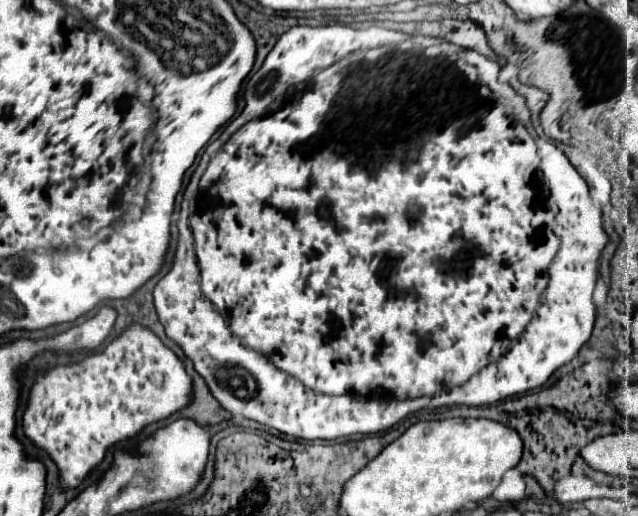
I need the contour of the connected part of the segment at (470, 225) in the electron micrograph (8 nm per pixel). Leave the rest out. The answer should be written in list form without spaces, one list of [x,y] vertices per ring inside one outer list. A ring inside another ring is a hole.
[[[294,26],[294,28],[290,28],[288,32],[284,32],[284,34],[278,38],[278,42],[274,44],[273,49],[269,52],[268,56],[266,56],[266,60],[264,60],[264,62],[268,62],[268,64],[262,64],[262,68],[260,68],[256,74],[252,74],[252,76],[248,78],[248,82],[246,82],[246,88],[244,88],[244,102],[246,102],[246,104],[244,104],[244,110],[242,110],[234,120],[230,120],[230,122],[224,126],[224,130],[220,132],[220,136],[218,136],[215,142],[209,143],[207,145],[208,147],[205,148],[201,160],[194,171],[194,173],[204,174],[202,180],[200,180],[200,194],[198,194],[198,198],[196,198],[196,206],[194,206],[194,210],[192,210],[192,214],[190,214],[190,204],[185,202],[181,204],[178,219],[178,248],[176,248],[176,254],[174,254],[174,262],[172,262],[172,268],[168,270],[168,274],[162,276],[160,282],[158,282],[156,288],[154,288],[156,312],[158,312],[160,322],[164,324],[166,336],[172,338],[172,340],[176,340],[176,342],[182,346],[184,354],[194,362],[196,372],[206,380],[210,392],[212,392],[214,398],[222,404],[222,408],[226,408],[232,416],[244,416],[244,418],[248,418],[248,420],[256,420],[256,422],[260,422],[260,424],[264,424],[264,426],[270,426],[270,428],[274,428],[274,430],[278,430],[278,432],[282,432],[282,434],[288,434],[288,436],[294,436],[294,438],[304,438],[304,440],[334,440],[334,438],[340,438],[340,436],[344,436],[344,434],[374,434],[374,432],[380,432],[380,430],[388,430],[388,428],[392,428],[394,424],[398,424],[398,400],[406,400],[406,402],[402,404],[402,420],[404,420],[408,414],[414,414],[414,412],[424,410],[424,408],[428,408],[428,406],[430,406],[430,408],[460,406],[460,404],[464,404],[464,406],[488,406],[488,404],[496,404],[498,400],[504,400],[504,398],[508,398],[508,396],[524,394],[524,392],[528,392],[528,390],[534,390],[534,388],[542,386],[560,366],[568,364],[568,362],[578,354],[578,350],[582,348],[582,344],[586,344],[586,340],[588,340],[590,334],[592,334],[594,314],[596,314],[596,308],[594,308],[594,302],[592,302],[592,292],[594,292],[596,282],[598,282],[598,276],[600,276],[600,272],[598,272],[598,268],[600,268],[600,256],[602,256],[604,246],[608,244],[608,234],[606,234],[604,224],[602,224],[602,210],[600,210],[600,206],[590,198],[590,188],[588,188],[586,180],[578,174],[578,170],[570,164],[570,160],[564,156],[564,152],[562,152],[560,148],[556,148],[552,142],[546,142],[546,140],[542,140],[542,138],[538,138],[538,140],[534,142],[534,138],[526,132],[524,124],[520,124],[518,118],[514,116],[512,108],[508,108],[508,106],[502,104],[500,100],[492,100],[494,94],[488,92],[486,86],[482,86],[474,74],[468,74],[466,70],[462,72],[462,70],[458,68],[458,58],[456,58],[458,52],[452,52],[450,56],[446,56],[444,50],[456,50],[454,44],[440,44],[440,46],[436,46],[434,52],[428,52],[428,50],[422,50],[422,52],[412,50],[412,52],[410,52],[410,50],[408,50],[408,52],[404,54],[404,60],[402,60],[402,52],[404,52],[404,50],[396,50],[396,52],[390,52],[388,56],[384,56],[380,62],[374,62],[374,64],[366,62],[366,66],[362,66],[360,70],[348,70],[348,68],[346,68],[346,70],[336,72],[336,74],[334,74],[334,72],[332,72],[332,74],[330,74],[330,72],[324,72],[322,76],[318,76],[318,78],[306,82],[306,84],[302,86],[302,90],[294,92],[276,112],[268,114],[268,112],[270,112],[270,104],[272,104],[280,94],[284,94],[284,92],[288,90],[290,84],[308,80],[310,76],[318,74],[320,70],[332,66],[334,62],[338,62],[338,60],[342,60],[344,56],[348,56],[350,52],[354,52],[354,48],[358,48],[358,32],[354,32],[354,28],[326,28],[326,26],[316,26],[316,28],[312,28],[312,26]],[[538,166],[542,168],[542,172],[544,172],[544,176],[546,176],[546,180],[548,180],[548,184],[550,184],[550,194],[552,194],[552,200],[554,200],[556,206],[558,206],[558,216],[550,210],[550,204],[548,204],[550,194],[548,194],[548,188],[544,186],[544,178],[542,178],[542,172],[540,172]],[[334,394],[352,394],[352,396],[354,396],[354,394],[360,394],[360,396],[370,396],[370,398],[398,398],[398,400],[380,402],[380,400],[364,400],[364,398],[334,396]]]

